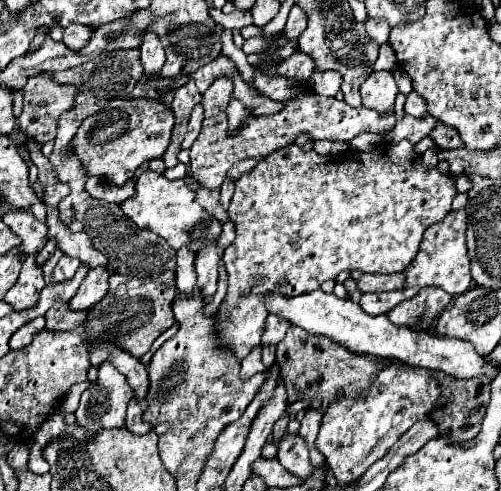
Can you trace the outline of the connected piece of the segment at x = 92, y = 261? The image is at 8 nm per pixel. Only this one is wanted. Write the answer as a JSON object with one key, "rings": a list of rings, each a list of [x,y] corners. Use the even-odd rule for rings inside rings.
{"rings":[[[47,206],[47,226],[49,226],[49,238],[57,242],[57,248],[63,254],[79,258],[81,262],[87,262],[91,268],[107,266],[107,258],[93,248],[91,238],[85,232],[73,234],[67,226],[63,226],[57,206]]]}

